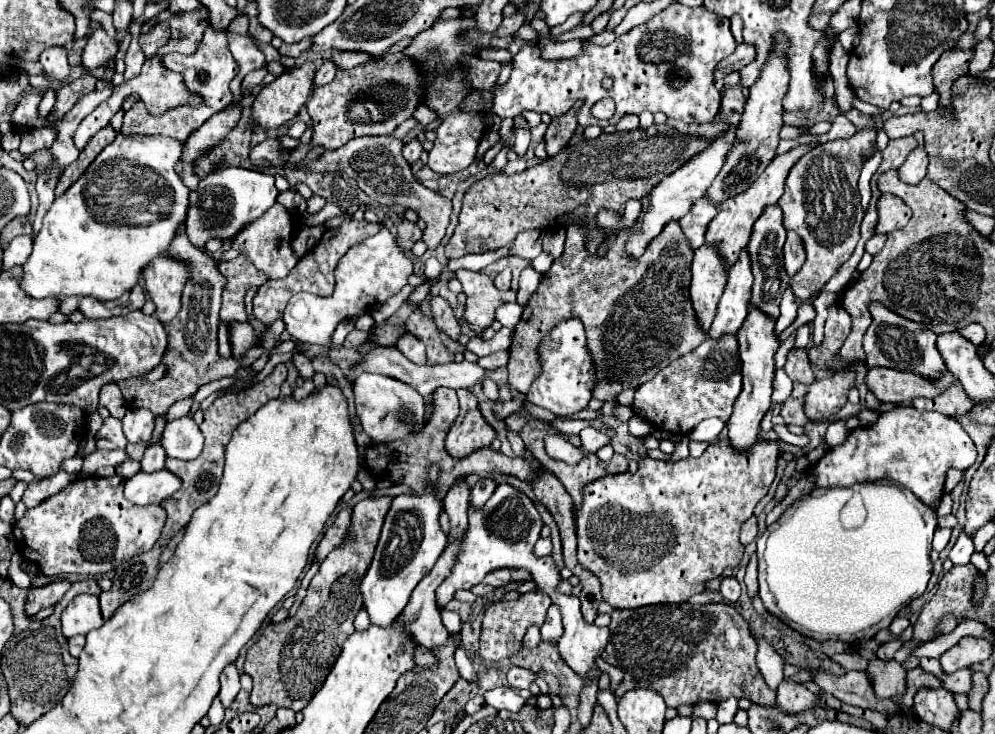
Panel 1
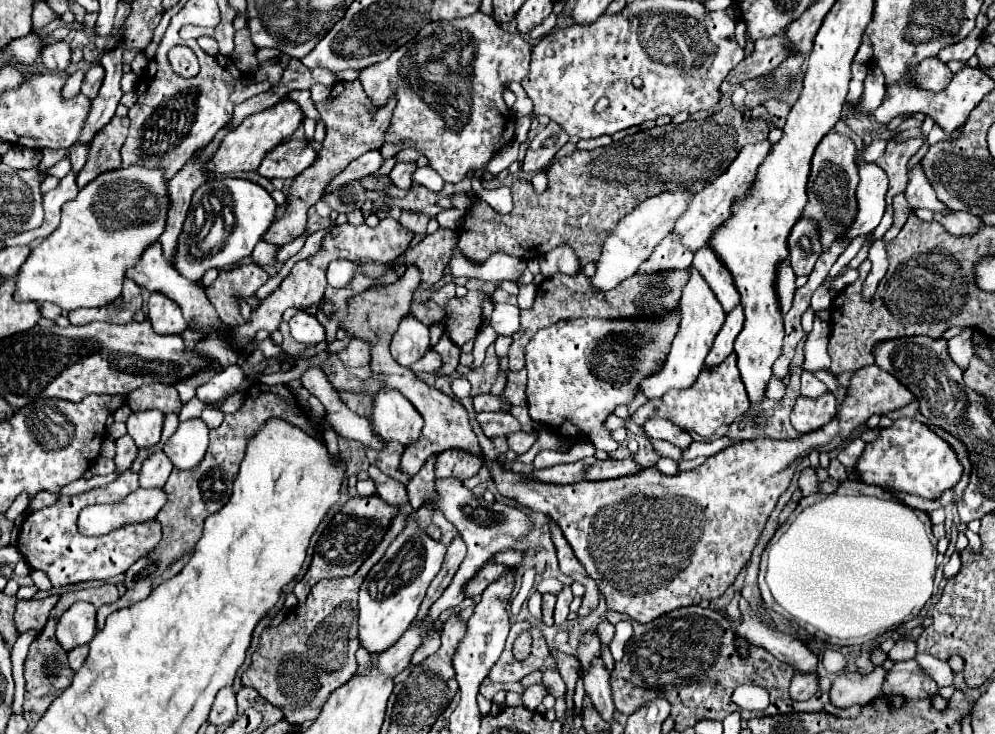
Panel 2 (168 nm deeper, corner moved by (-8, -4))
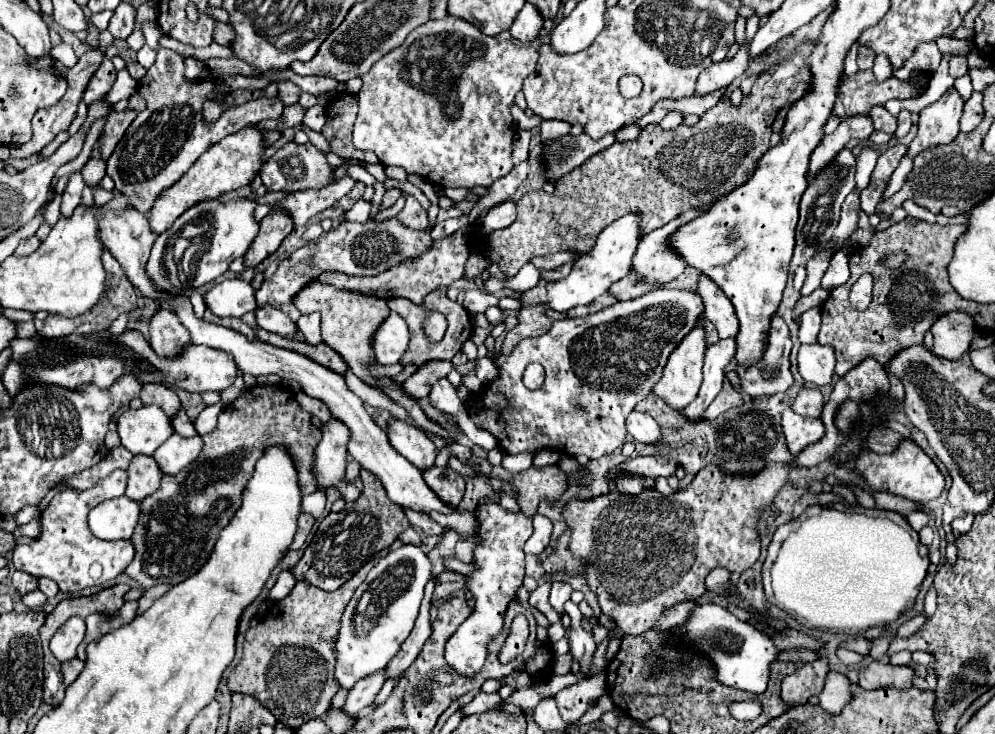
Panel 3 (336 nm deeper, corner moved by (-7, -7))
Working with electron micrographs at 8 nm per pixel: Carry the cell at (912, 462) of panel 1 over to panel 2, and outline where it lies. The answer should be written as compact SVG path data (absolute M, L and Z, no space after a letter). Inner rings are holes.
M901 417L893 421L891 427L881 429L875 441L865 445L865 451L857 461L855 473L865 483L903 491L931 501L939 499L947 489L959 483L963 475L963 465L955 449L945 439L941 439L929 425L913 417Z

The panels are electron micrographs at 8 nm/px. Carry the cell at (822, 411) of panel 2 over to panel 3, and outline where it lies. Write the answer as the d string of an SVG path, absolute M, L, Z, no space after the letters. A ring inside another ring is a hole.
M790 408L782 414L782 432L792 456L798 456L806 446L816 444L824 436L822 420L800 416Z

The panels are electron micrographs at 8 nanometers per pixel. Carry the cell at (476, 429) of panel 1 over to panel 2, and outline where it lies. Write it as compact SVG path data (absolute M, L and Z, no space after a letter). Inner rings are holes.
M449 449L437 455L435 475L437 477L455 477L455 479L469 479L481 469L481 457L473 453L461 453L461 449Z

